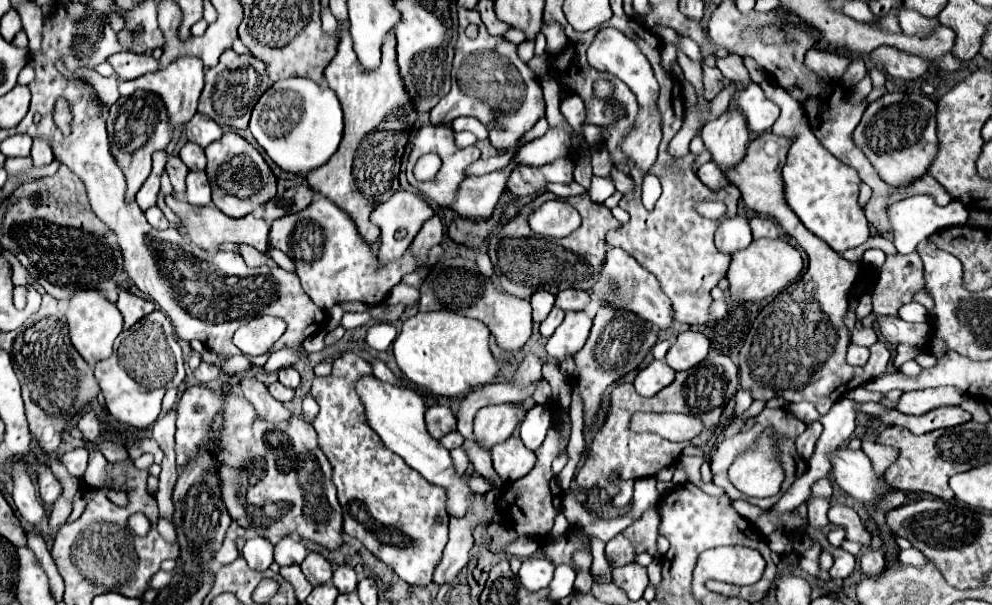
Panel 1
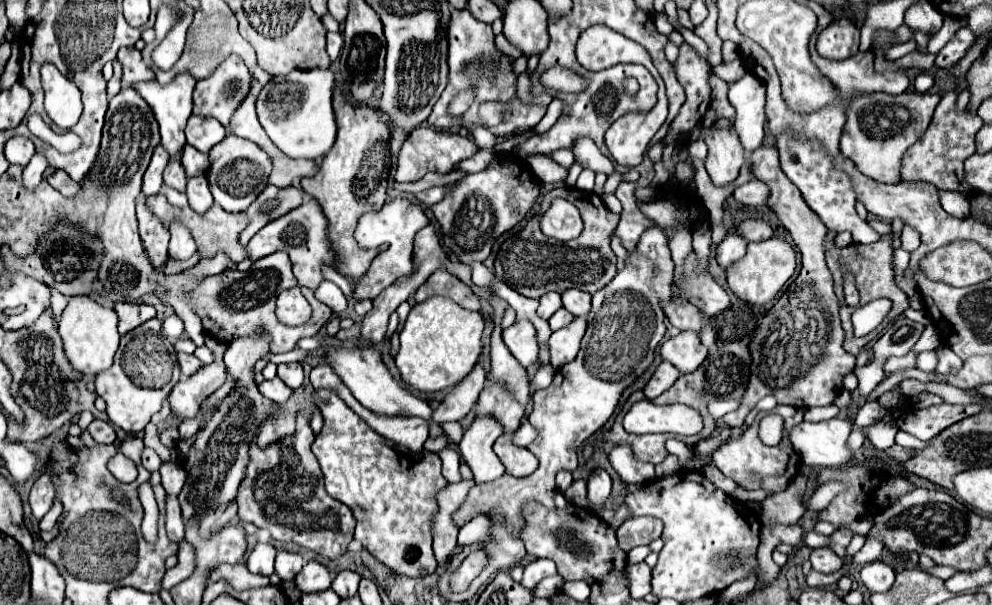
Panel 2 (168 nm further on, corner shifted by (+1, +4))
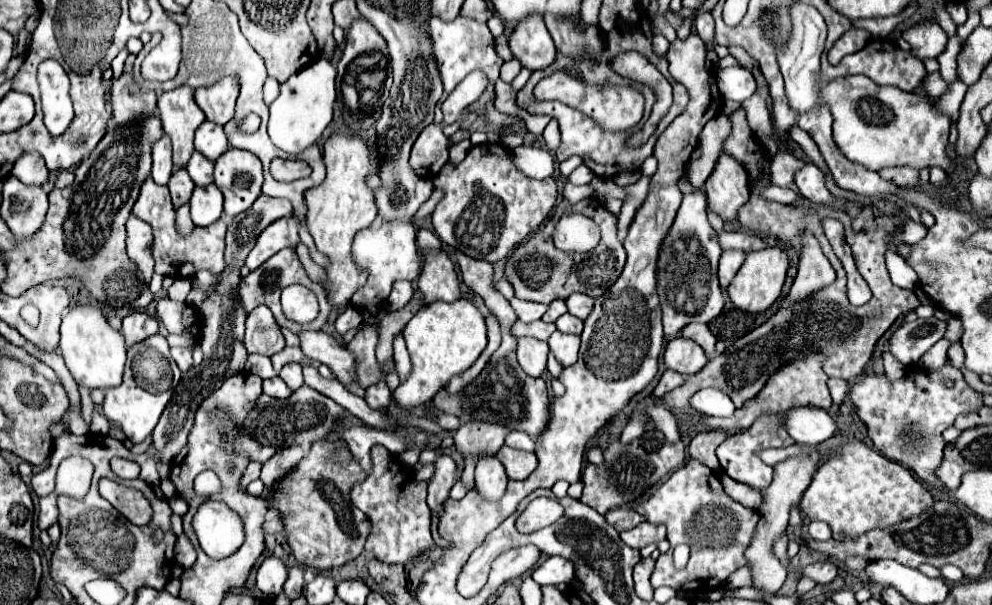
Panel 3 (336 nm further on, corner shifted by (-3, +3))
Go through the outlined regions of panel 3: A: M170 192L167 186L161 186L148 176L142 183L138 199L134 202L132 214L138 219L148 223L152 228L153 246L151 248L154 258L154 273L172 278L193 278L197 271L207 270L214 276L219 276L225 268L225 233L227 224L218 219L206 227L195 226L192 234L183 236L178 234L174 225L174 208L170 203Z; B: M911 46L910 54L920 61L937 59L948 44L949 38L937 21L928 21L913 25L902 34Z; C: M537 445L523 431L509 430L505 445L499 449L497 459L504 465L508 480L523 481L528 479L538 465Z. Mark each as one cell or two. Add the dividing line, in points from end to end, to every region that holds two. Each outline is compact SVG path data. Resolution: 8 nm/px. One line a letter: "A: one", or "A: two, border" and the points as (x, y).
A: one
B: one
C: two, border (505, 445), (520, 449), (534, 452)

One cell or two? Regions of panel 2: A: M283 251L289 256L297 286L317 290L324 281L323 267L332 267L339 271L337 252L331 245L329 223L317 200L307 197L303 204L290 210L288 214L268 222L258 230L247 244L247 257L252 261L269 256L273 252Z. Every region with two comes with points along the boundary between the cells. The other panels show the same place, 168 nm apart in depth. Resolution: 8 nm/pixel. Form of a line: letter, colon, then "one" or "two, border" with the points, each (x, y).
A: one

